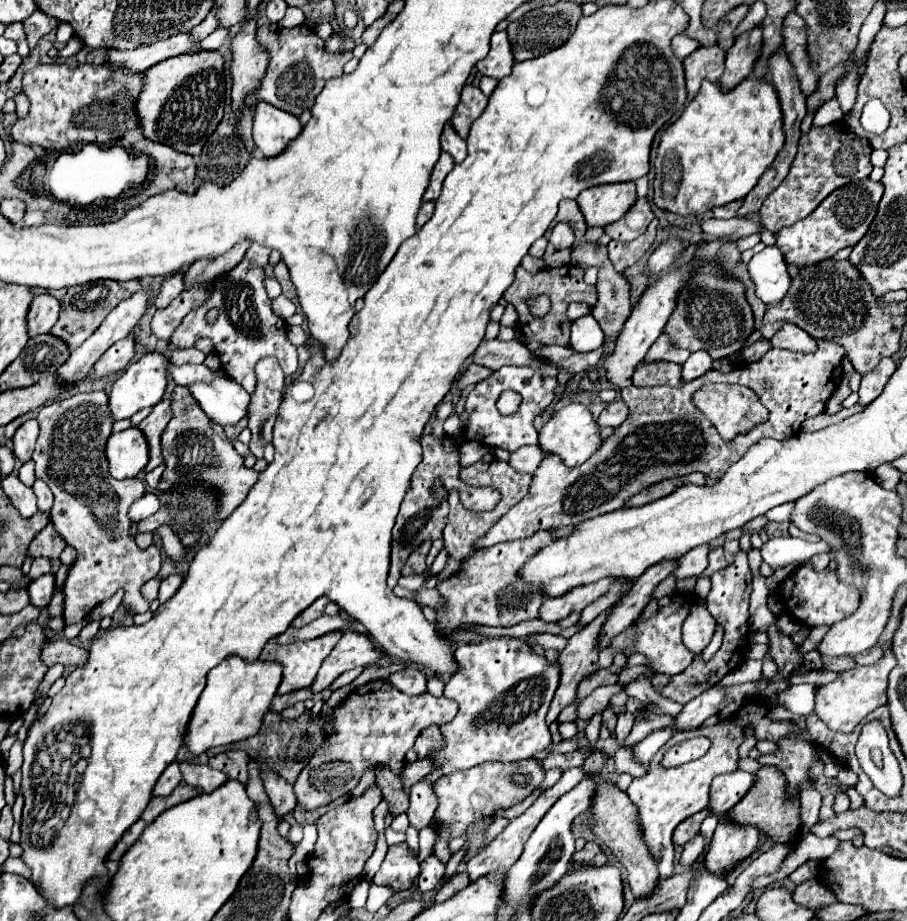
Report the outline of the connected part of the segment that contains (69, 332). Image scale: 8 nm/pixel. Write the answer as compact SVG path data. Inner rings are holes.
M92 280L92 282L86 282L82 286L54 290L50 294L62 302L60 320L54 324L54 328L50 332L64 338L68 342L70 350L78 348L102 324L102 320L112 312L112 308L116 308L116 304L126 298L126 290L114 280Z

